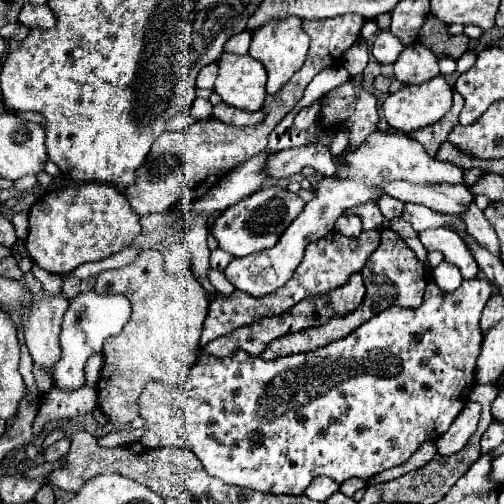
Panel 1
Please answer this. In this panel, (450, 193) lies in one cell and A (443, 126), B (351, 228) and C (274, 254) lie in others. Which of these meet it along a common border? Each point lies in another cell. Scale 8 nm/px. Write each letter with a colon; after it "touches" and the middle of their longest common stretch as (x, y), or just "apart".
A: apart
B: apart
C: touches (420, 185)

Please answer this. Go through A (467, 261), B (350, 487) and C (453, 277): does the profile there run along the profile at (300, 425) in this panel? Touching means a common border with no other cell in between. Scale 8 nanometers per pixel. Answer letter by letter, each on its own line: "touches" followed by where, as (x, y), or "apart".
A: touches (472, 278)
B: touches (354, 477)
C: touches (441, 290)

